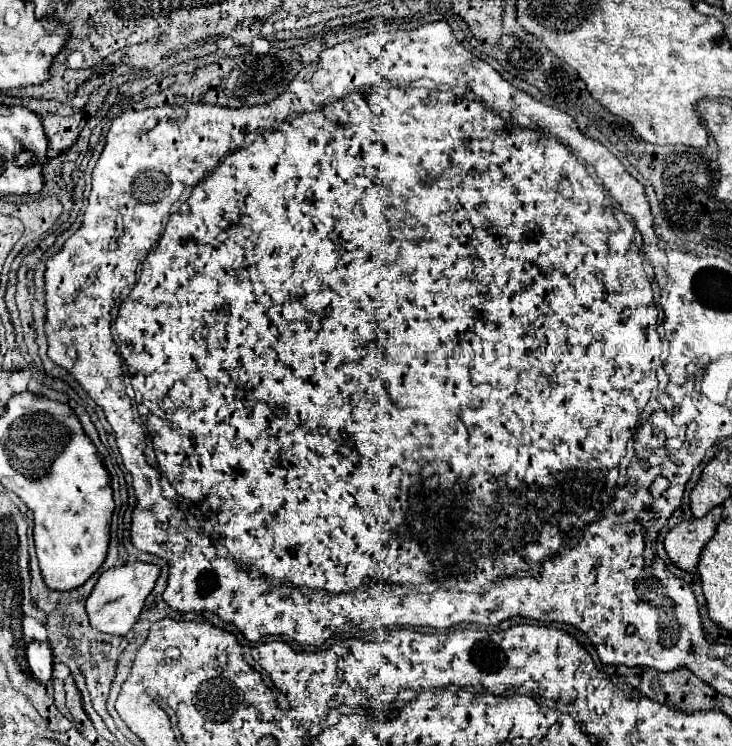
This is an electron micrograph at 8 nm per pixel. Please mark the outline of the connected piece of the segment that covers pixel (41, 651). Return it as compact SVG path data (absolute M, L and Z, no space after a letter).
M30 642L26 648L26 658L32 674L40 682L48 682L52 678L52 668L54 668L54 656L52 648L48 642Z

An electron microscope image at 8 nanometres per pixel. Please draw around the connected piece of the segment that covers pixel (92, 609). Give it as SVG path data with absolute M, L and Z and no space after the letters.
M128 562L122 566L114 566L100 574L92 594L86 600L86 612L90 616L90 626L98 632L106 632L112 636L126 636L138 622L146 596L152 592L160 568L144 562Z

